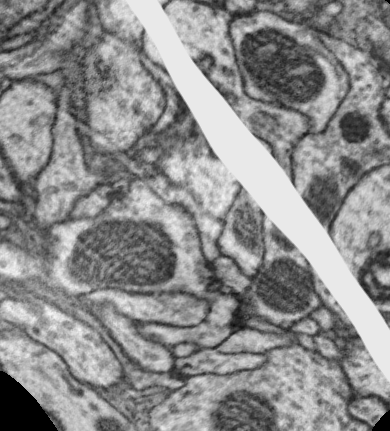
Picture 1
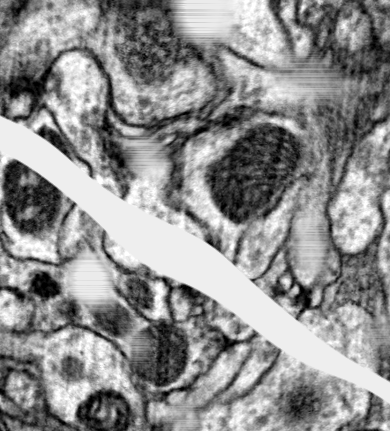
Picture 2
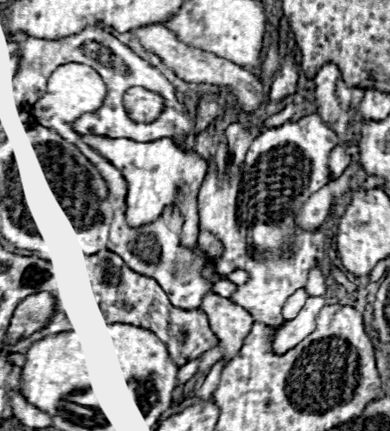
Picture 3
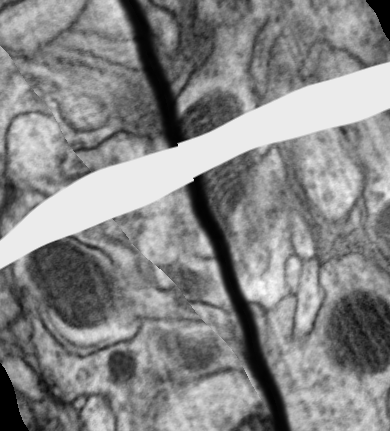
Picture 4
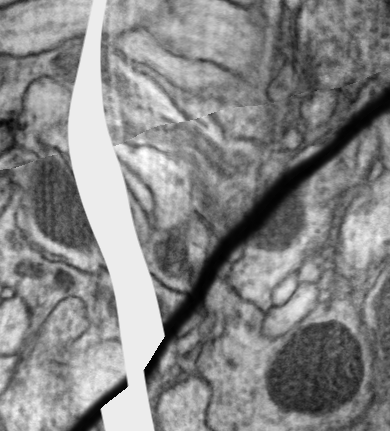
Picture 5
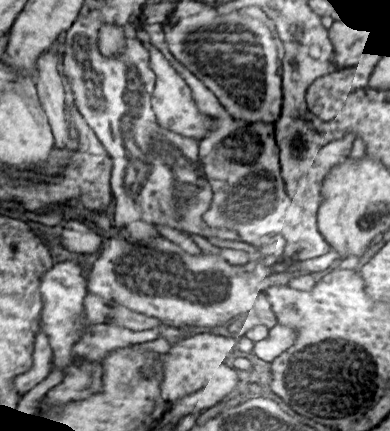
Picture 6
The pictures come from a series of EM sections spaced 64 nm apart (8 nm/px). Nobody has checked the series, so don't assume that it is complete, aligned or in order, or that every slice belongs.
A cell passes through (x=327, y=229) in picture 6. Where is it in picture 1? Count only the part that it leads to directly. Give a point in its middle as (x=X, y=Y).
(x=381, y=213)

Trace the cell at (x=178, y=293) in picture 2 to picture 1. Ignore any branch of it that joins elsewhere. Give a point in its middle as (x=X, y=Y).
(x=228, y=275)

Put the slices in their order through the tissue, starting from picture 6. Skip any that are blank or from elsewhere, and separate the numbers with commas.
6, 5, 3, 4, 1, 2

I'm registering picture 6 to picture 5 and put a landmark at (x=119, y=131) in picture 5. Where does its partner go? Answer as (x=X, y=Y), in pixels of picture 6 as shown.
(x=132, y=86)

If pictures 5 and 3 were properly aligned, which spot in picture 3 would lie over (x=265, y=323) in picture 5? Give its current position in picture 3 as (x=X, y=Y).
(x=277, y=337)

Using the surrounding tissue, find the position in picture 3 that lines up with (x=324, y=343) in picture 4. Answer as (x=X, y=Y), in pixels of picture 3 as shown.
(x=288, y=370)

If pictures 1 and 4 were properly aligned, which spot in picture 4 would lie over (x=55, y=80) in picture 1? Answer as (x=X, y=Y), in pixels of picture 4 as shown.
(x=88, y=23)

